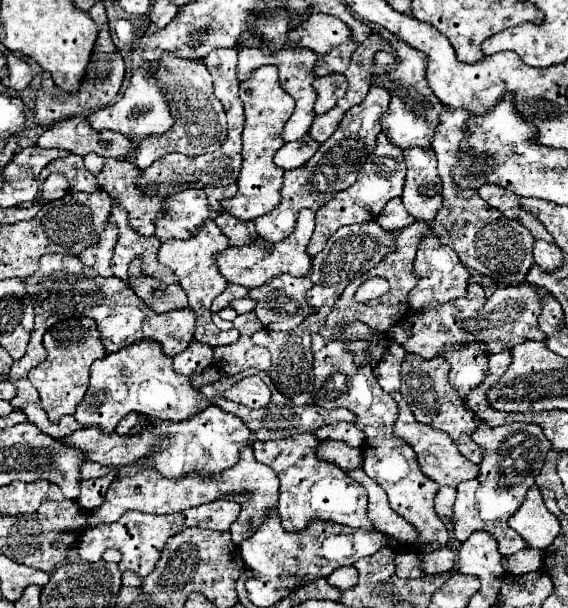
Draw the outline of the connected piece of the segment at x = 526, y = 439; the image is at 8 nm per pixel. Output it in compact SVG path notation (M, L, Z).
M475 417L477 429L471 439L483 449L483 461L479 463L479 475L473 481L457 485L457 499L453 503L453 535L457 541L465 541L473 531L489 531L497 543L501 555L513 555L527 547L517 531L507 527L507 519L521 507L523 497L535 477L539 475L551 441L543 435L543 429L535 423L509 423L501 427L489 427L483 419Z

